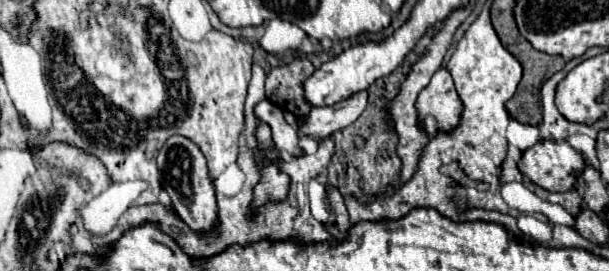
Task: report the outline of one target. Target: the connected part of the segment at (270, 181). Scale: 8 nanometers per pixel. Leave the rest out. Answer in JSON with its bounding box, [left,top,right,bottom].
[253,166,289,206]

